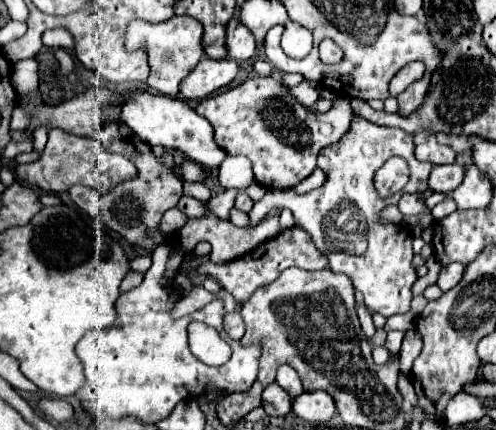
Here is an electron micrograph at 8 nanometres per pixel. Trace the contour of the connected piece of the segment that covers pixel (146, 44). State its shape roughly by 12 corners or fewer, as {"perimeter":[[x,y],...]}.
{"perimeter":[[192,17],[132,21],[126,47],[148,53],[148,87],[178,95],[204,55]]}

